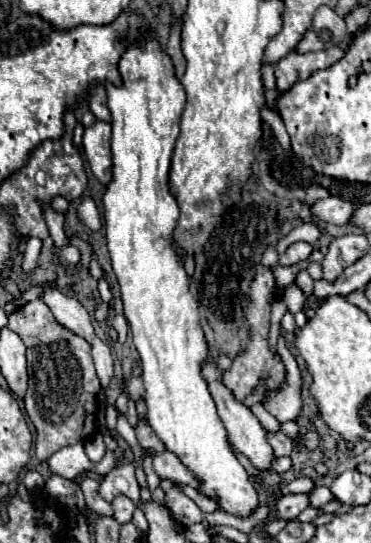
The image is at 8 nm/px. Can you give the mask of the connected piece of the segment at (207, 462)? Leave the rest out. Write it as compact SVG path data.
M146 31L144 43L130 45L124 51L118 63L118 71L122 75L122 85L104 83L108 93L108 109L112 113L112 181L108 183L102 201L108 251L122 293L124 317L128 319L130 331L134 333L134 345L142 361L148 423L164 441L166 449L176 453L178 459L204 483L202 493L220 497L218 503L222 511L236 517L250 517L258 507L258 495L244 467L230 451L226 429L216 415L216 405L210 397L206 381L200 375L200 363L208 355L208 345L198 323L196 301L188 291L184 265L178 261L178 255L170 245L180 209L168 189L168 171L174 143L180 135L180 115L186 107L186 93L174 73L170 55L162 49L154 31Z

